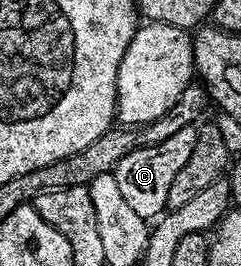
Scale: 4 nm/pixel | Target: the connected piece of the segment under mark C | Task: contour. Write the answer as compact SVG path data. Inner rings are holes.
M194 126L180 128L180 132L168 136L168 140L163 140L160 144L136 148L128 152L124 160L115 164L112 173L116 176L120 193L139 216L154 220L166 210L168 187L172 185L172 179L178 175L180 168L184 168L188 156L192 156L192 148L196 148L197 135L198 131Z

